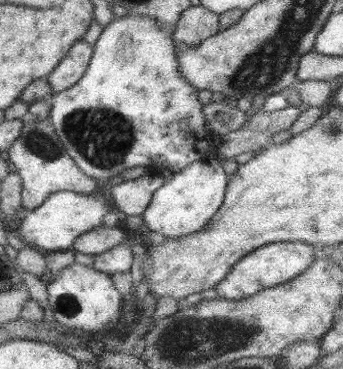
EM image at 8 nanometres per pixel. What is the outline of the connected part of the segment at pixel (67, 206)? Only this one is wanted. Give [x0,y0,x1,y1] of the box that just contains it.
[17,191,113,253]

